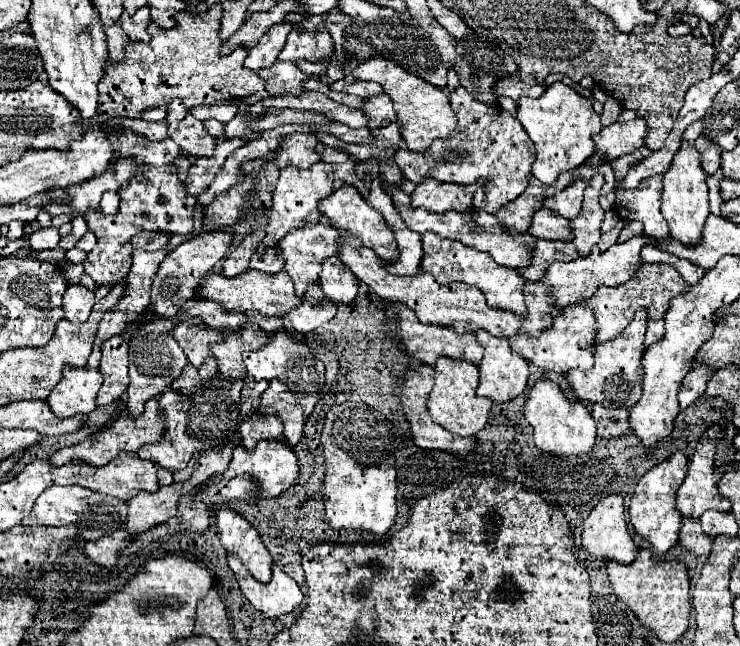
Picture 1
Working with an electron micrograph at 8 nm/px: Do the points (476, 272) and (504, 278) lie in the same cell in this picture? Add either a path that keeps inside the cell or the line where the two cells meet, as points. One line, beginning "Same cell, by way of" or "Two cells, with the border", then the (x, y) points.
Same cell, by way of (490, 277)

